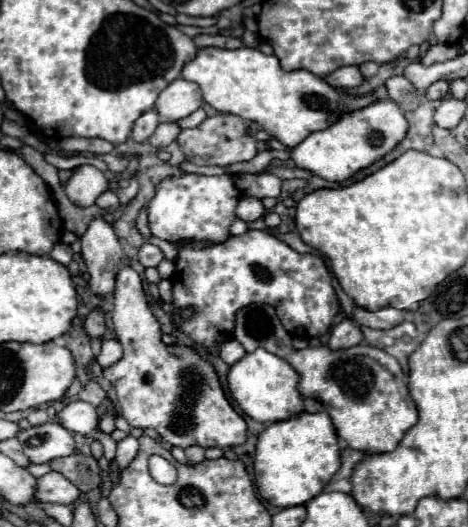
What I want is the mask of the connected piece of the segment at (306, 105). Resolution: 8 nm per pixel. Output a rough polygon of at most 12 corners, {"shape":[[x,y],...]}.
{"shape":[[257,48],[181,70],[221,114],[289,148],[373,102]]}

